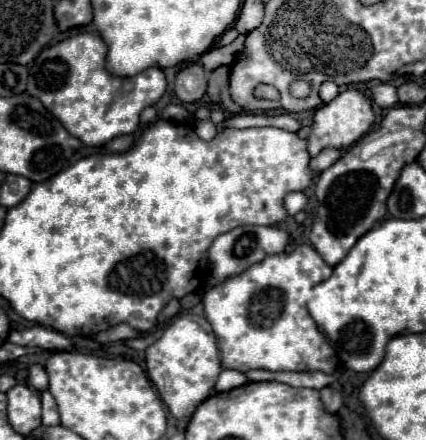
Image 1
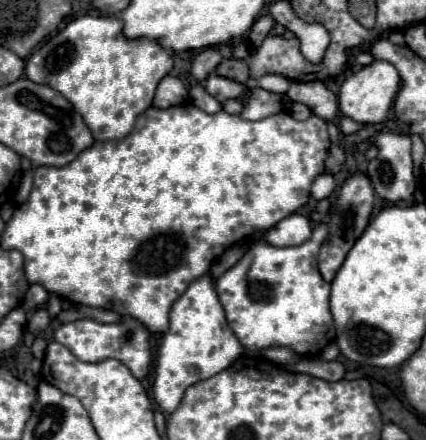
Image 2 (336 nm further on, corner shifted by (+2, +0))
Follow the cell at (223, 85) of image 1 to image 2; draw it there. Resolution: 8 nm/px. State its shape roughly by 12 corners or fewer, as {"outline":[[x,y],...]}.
{"outline":[[237,58],[223,60],[217,76],[245,84],[249,68]]}

